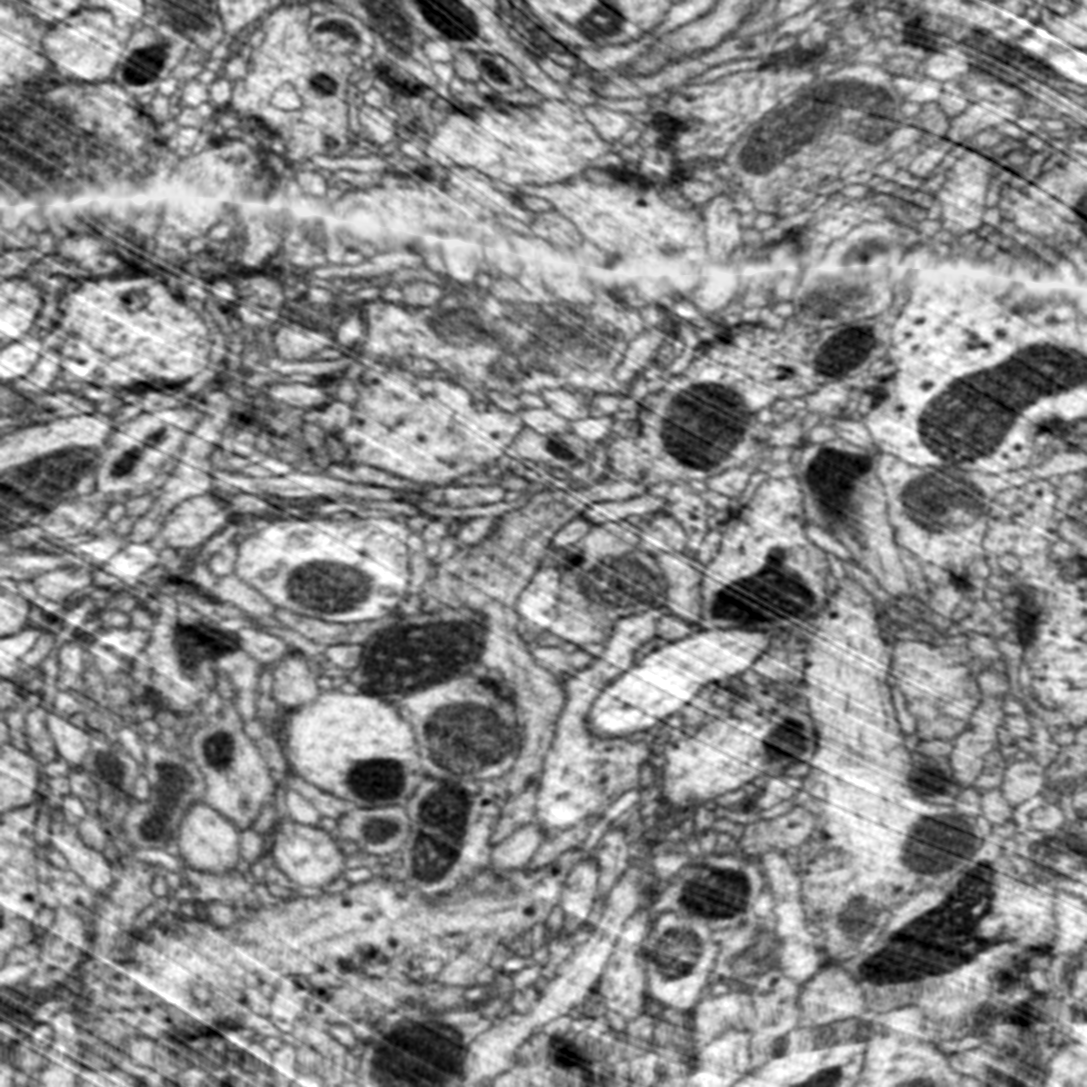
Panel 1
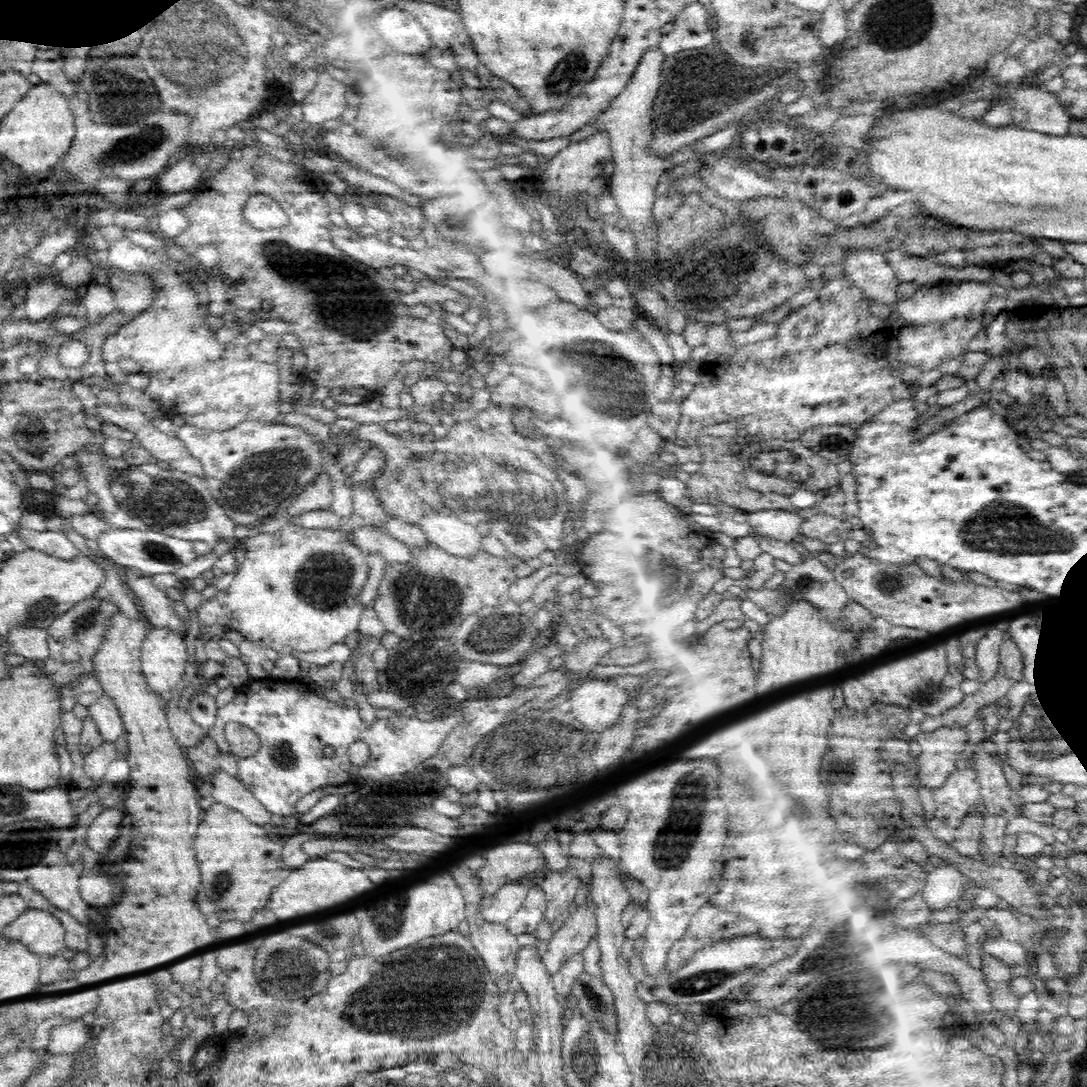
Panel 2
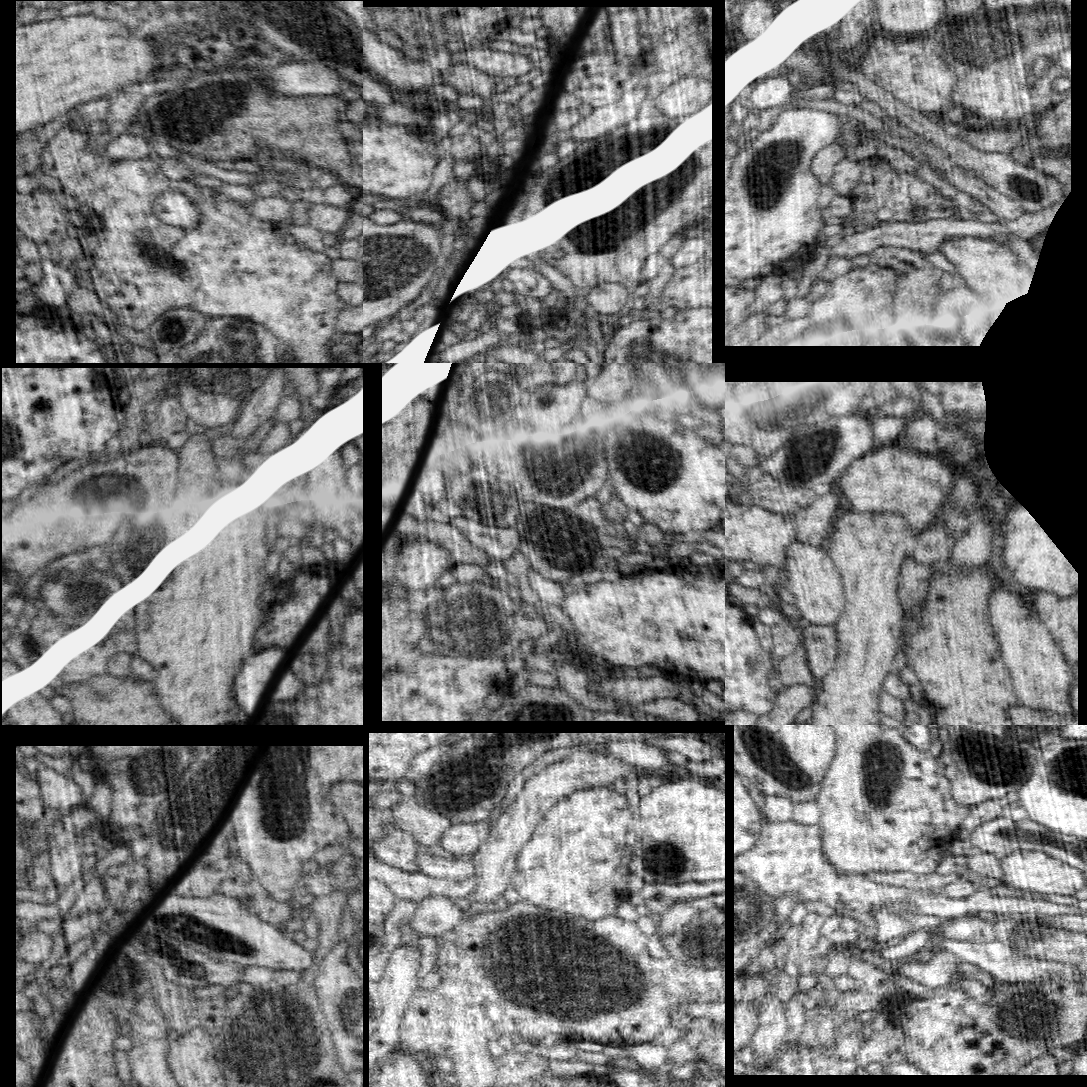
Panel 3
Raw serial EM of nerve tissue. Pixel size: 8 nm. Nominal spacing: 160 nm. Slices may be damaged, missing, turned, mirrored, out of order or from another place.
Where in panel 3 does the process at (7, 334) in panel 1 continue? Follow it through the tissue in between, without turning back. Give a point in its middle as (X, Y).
(991, 268)

